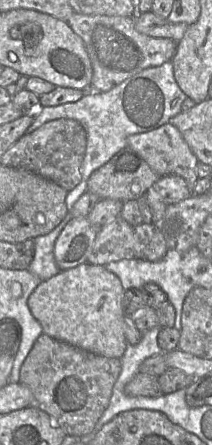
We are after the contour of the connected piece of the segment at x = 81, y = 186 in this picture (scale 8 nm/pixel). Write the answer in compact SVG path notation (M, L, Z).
M166 61L160 66L143 69L109 91L87 91L76 102L39 107L33 113L33 122L27 132L33 132L50 120L60 118L74 119L85 128L87 145L81 165L81 181L67 193L66 216L51 232L33 239L35 254L28 268L31 273L44 281L60 272L54 257L54 244L63 228L72 219L72 209L75 202L87 191L87 181L91 173L109 161L122 148L126 147L128 145L128 136L153 130L169 122L172 117L183 110L182 104L186 98L188 96L181 90L175 80L172 62Z

